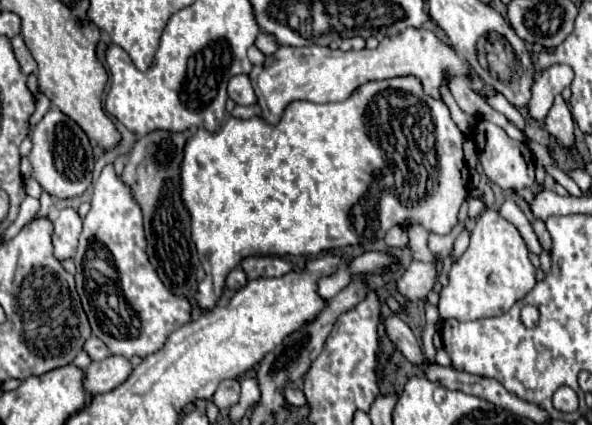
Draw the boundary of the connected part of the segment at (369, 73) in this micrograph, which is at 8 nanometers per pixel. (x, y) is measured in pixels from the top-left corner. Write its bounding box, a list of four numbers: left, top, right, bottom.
[250,29,470,125]

